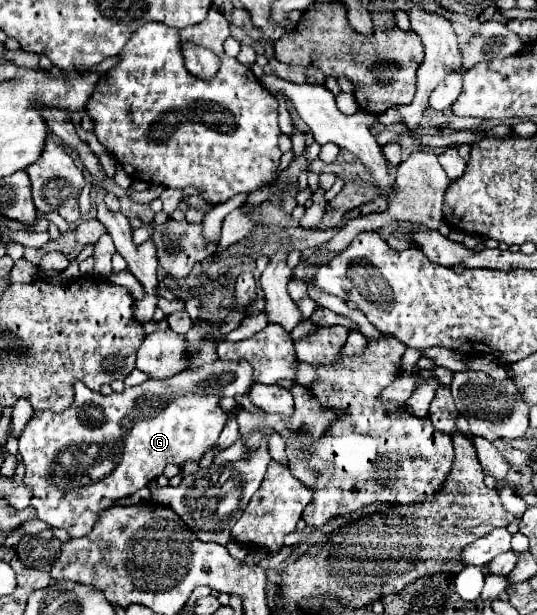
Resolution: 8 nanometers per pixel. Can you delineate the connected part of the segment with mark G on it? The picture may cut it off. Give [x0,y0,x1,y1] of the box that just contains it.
[19,360,253,538]

